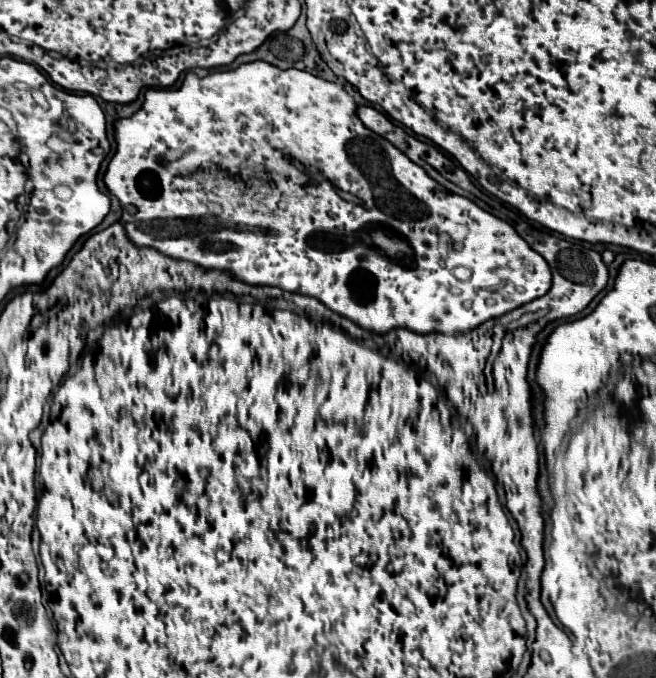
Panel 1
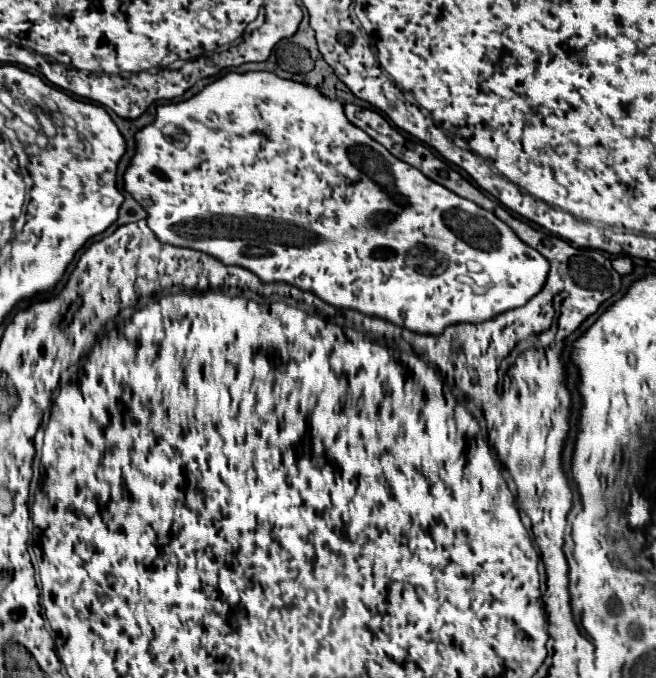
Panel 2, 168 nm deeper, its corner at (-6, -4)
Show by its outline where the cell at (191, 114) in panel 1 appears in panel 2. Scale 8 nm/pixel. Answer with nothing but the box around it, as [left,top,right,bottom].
[124,71,548,335]

